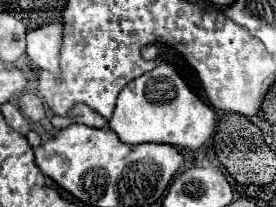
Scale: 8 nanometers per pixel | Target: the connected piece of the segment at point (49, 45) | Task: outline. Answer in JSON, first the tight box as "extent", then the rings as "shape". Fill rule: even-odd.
{"extent":[26,23,62,75],"shape":[[[50,23],[26,35],[30,61],[52,75],[60,75],[60,49],[62,49],[62,23]]]}

